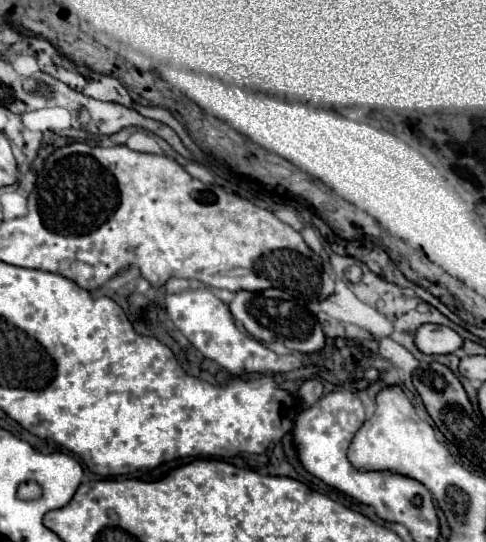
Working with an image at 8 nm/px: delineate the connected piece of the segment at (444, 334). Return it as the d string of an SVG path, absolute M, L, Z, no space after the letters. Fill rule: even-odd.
M428 323L416 329L414 343L422 353L436 355L436 353L452 353L458 347L462 347L462 337L456 331L452 331L450 327Z

